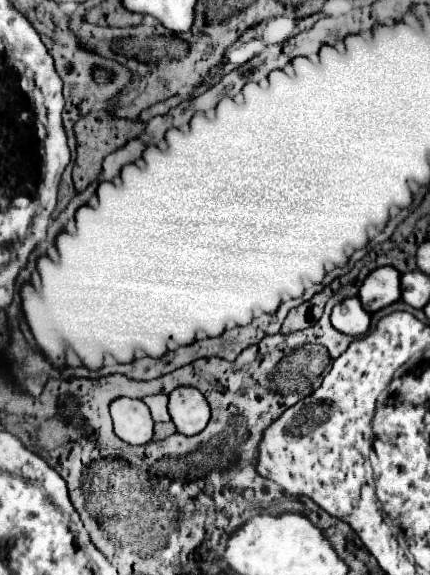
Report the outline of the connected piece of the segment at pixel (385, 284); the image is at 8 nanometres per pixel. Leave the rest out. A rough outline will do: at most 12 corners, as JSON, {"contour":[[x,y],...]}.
{"contour":[[374,269],[360,287],[360,301],[376,313],[400,301],[400,271]]}

